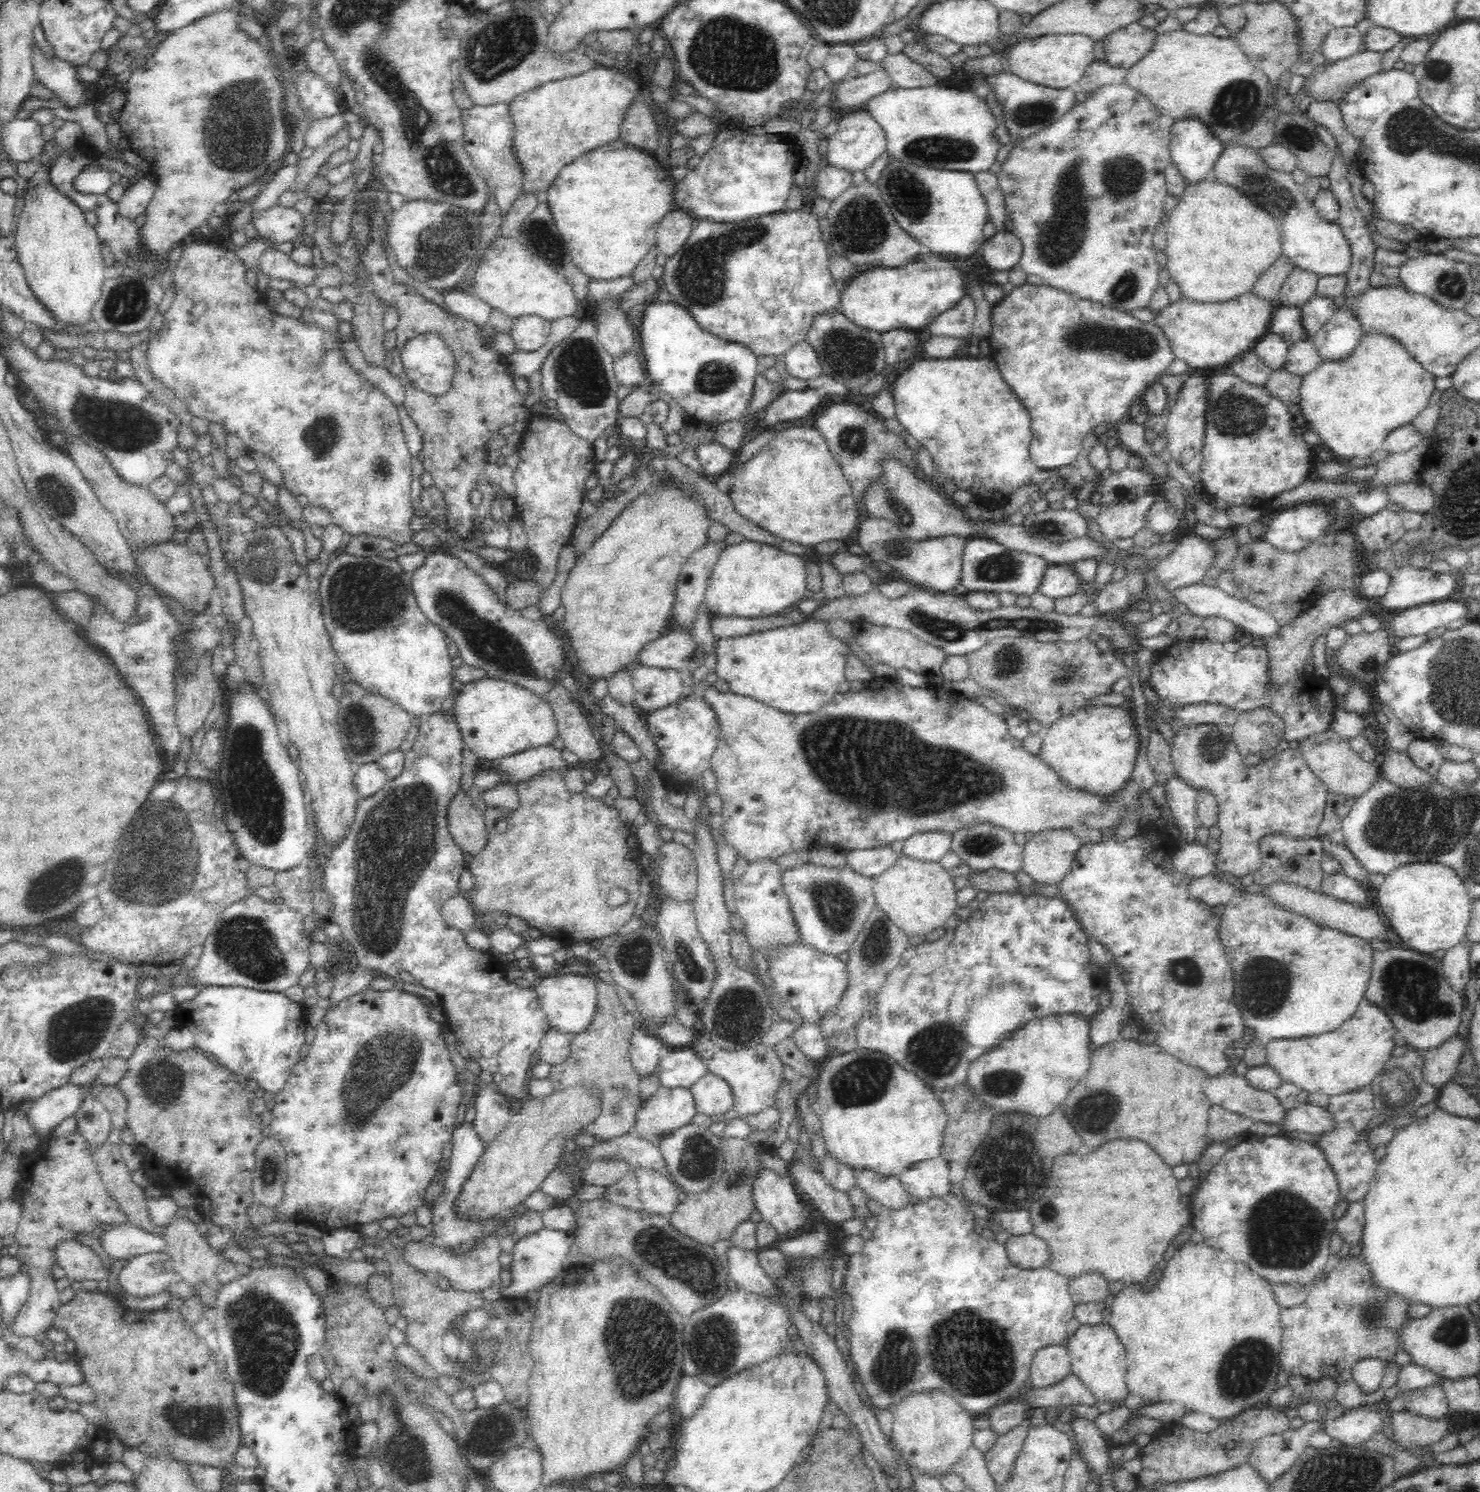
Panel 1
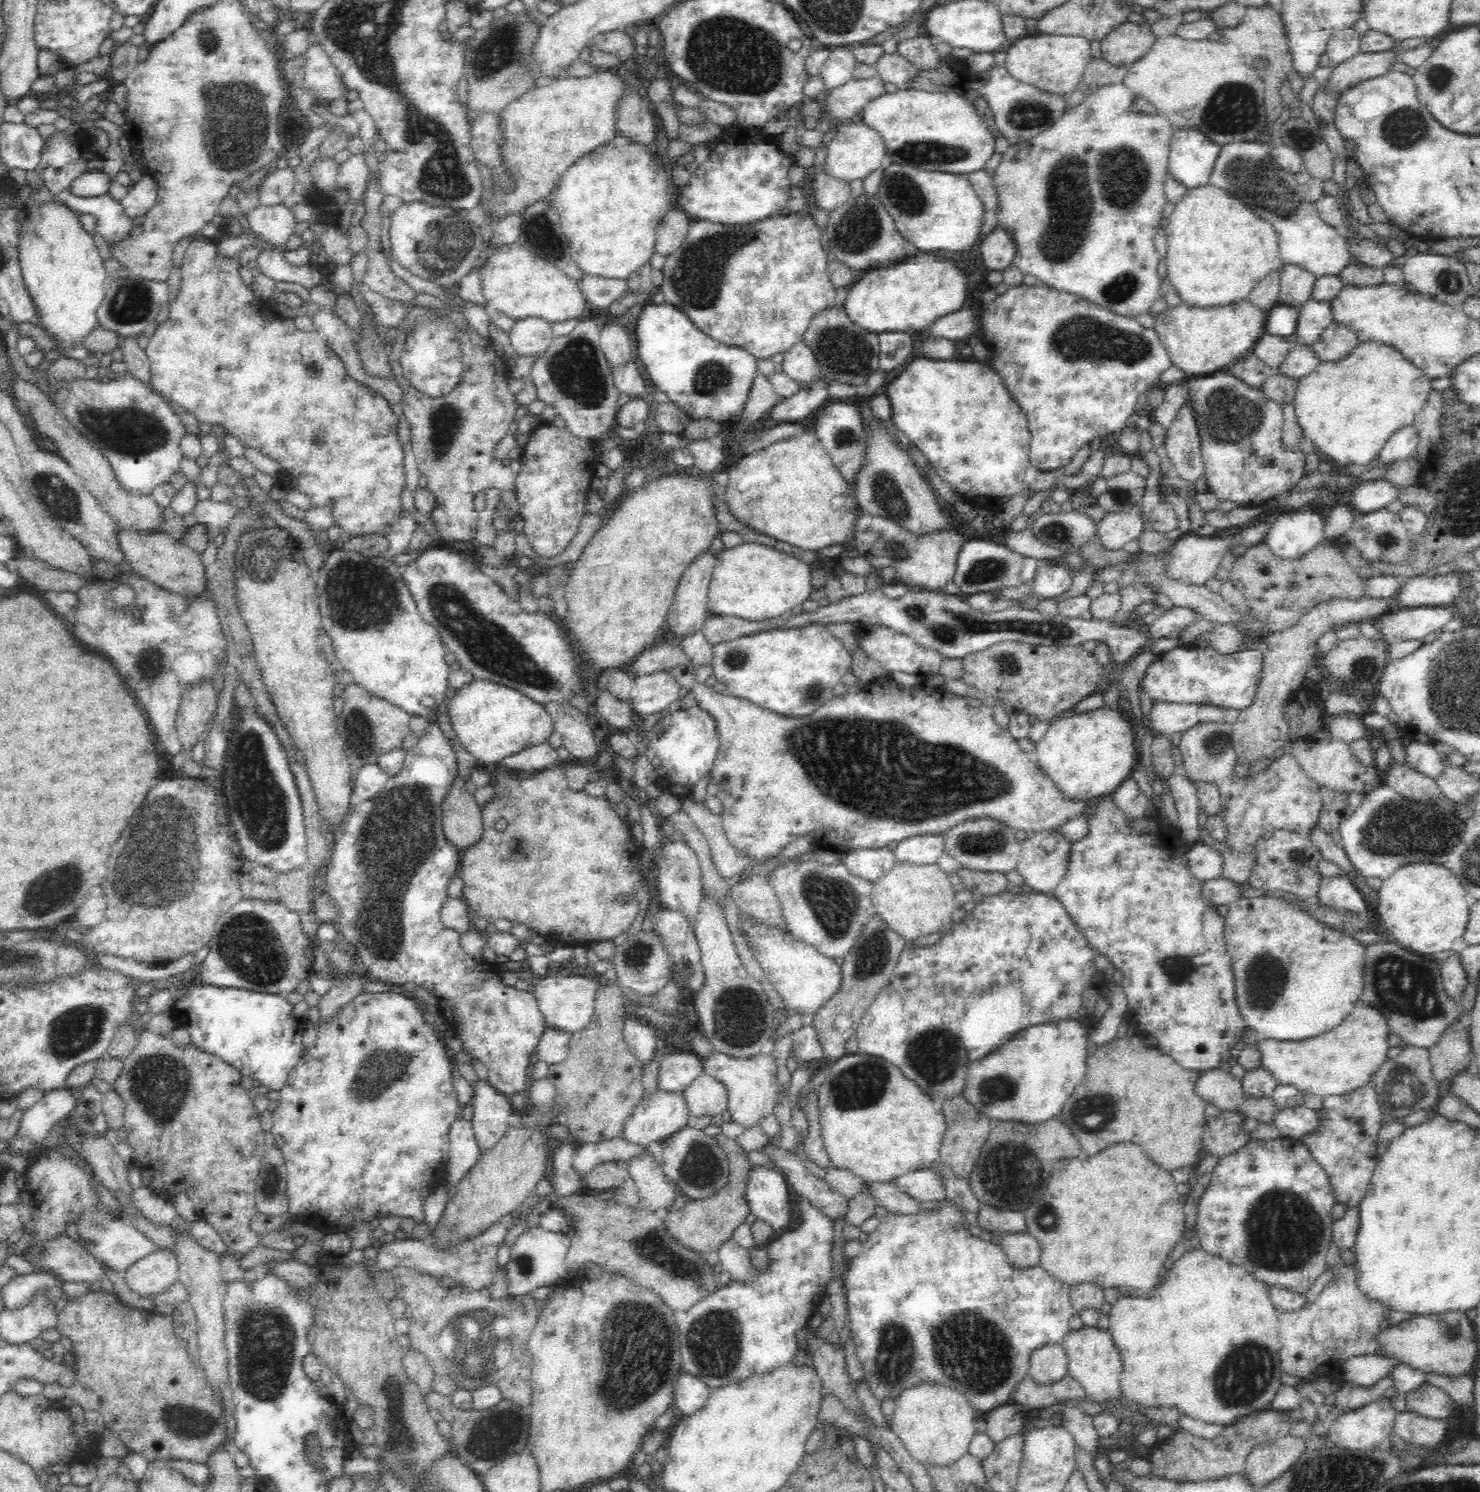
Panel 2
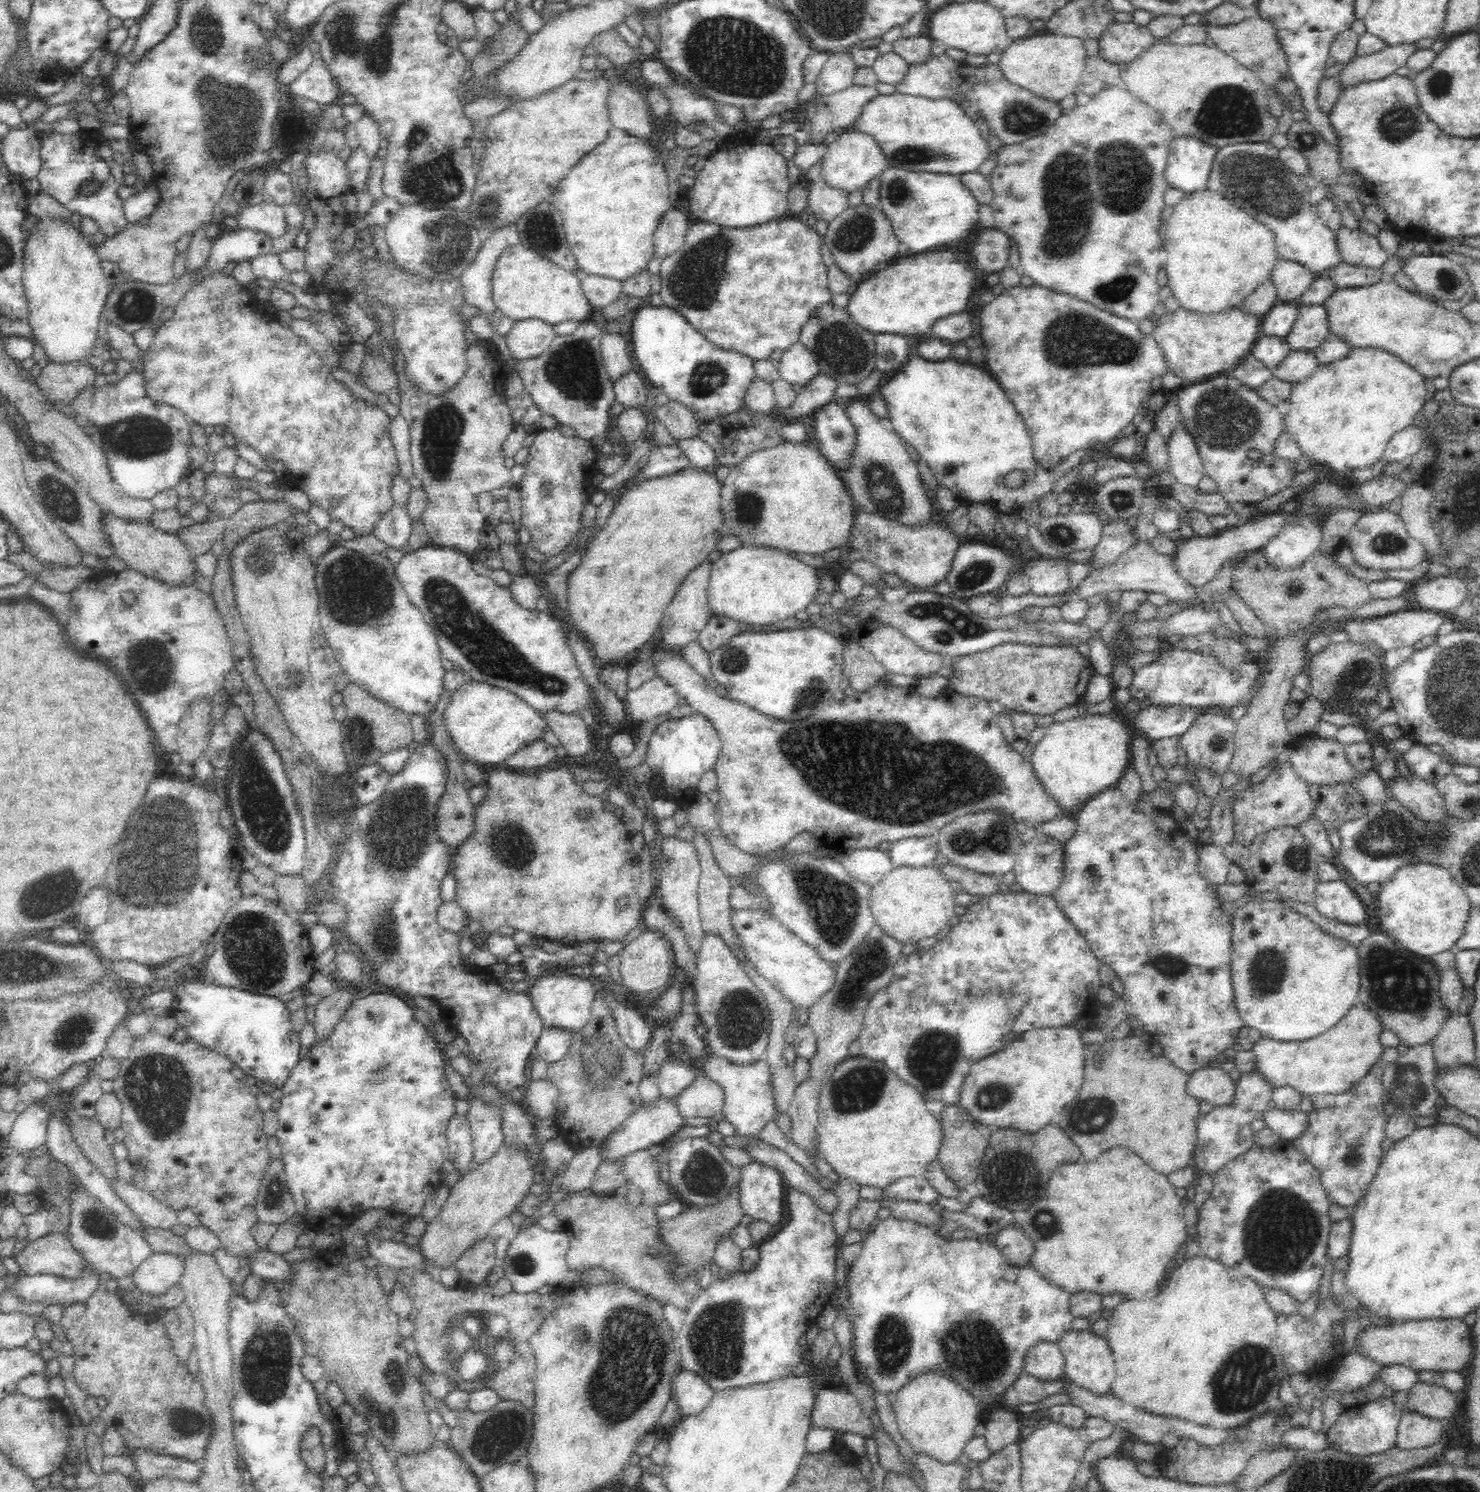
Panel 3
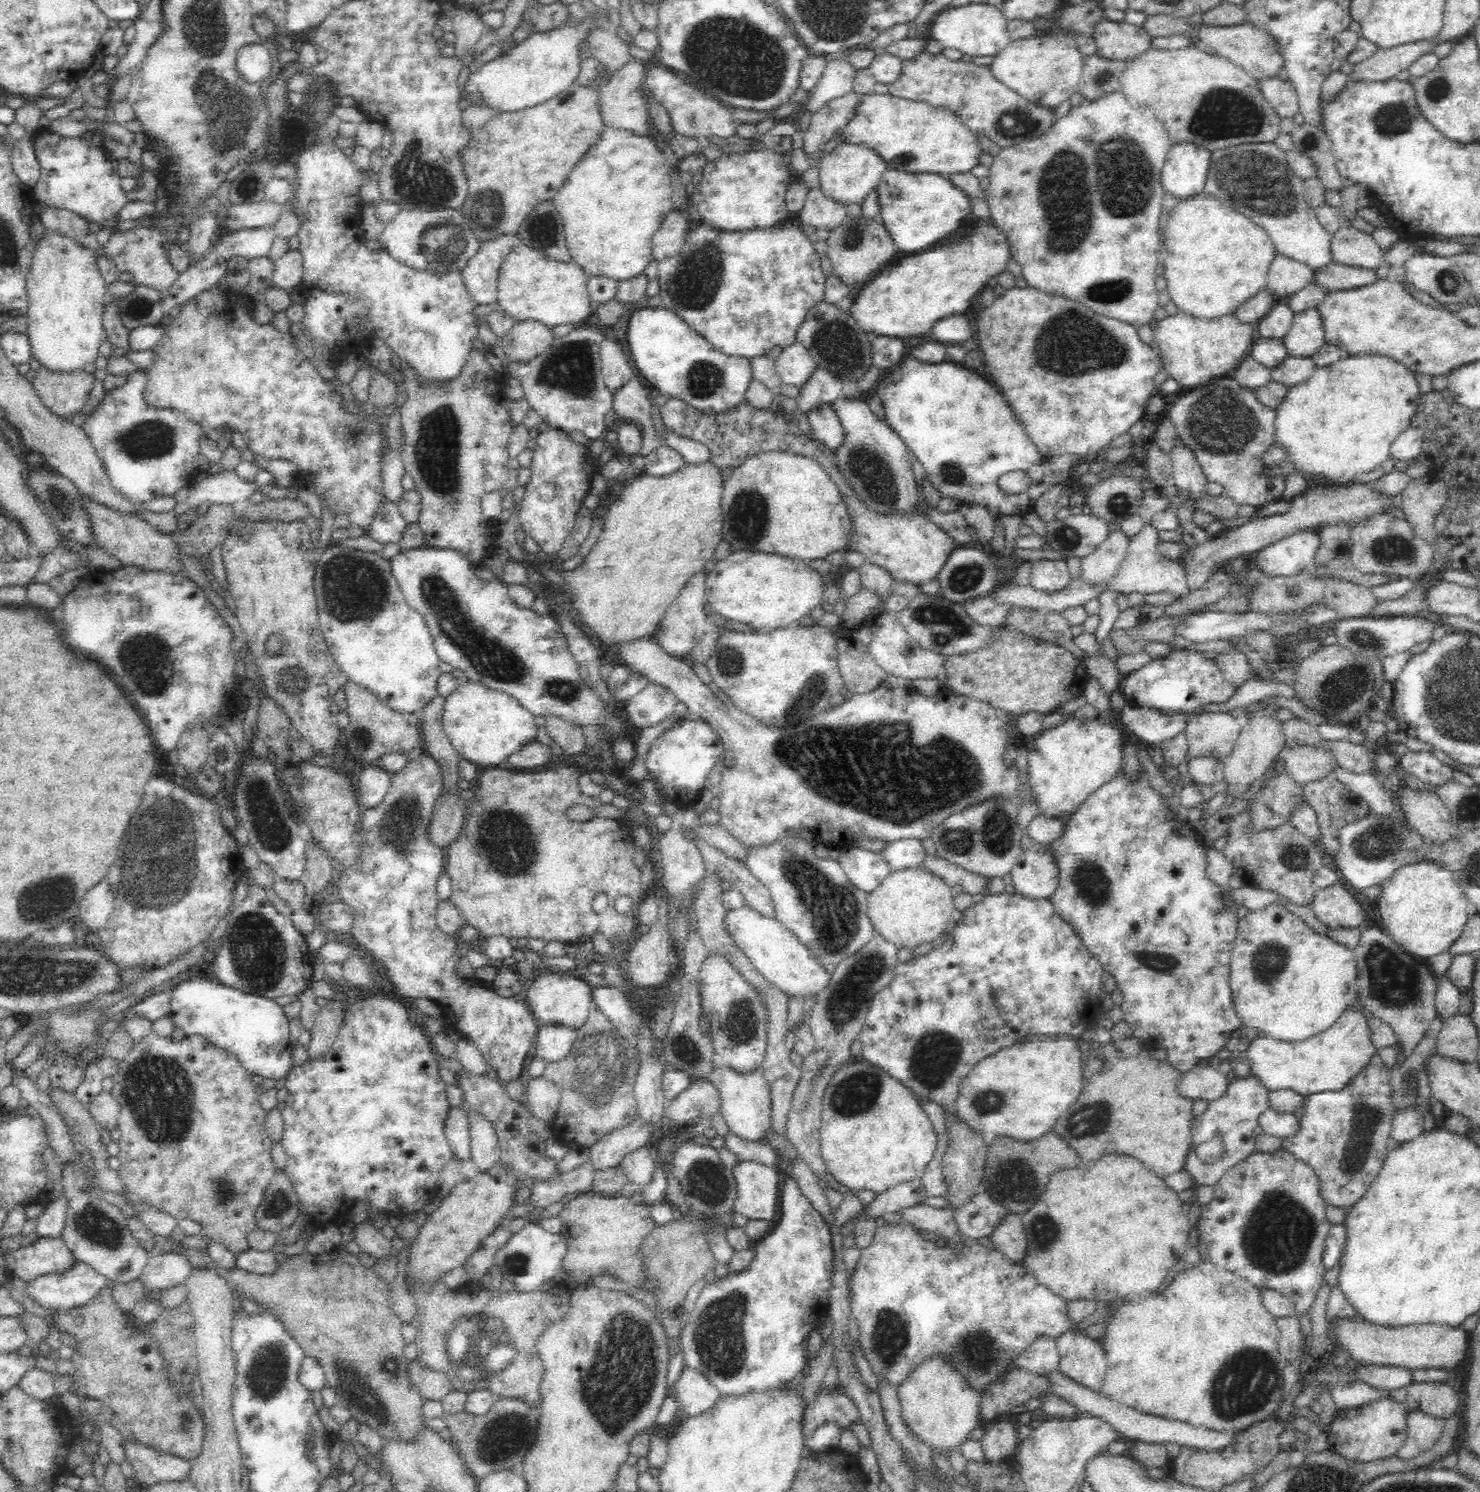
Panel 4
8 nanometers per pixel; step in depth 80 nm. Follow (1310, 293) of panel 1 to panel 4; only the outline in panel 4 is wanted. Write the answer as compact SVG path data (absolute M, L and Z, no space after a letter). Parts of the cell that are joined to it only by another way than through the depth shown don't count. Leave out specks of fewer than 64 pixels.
M1276 255L1267 274L1266 287L1280 301L1286 301L1313 281L1314 271L1306 264Z

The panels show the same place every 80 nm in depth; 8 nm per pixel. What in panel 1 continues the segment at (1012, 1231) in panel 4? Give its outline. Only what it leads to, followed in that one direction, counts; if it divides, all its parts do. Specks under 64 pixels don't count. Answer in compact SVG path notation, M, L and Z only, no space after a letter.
M1032 1233L1010 1236L1004 1245L1010 1261L1023 1269L1036 1270L1052 1264L1050 1245Z

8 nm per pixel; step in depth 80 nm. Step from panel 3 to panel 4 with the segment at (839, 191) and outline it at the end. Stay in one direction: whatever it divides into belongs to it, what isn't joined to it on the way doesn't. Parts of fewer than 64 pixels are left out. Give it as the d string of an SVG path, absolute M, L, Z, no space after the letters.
M816 186L808 191L804 208L798 216L799 222L815 229L832 230L846 216L846 207L844 202L830 197L822 187Z

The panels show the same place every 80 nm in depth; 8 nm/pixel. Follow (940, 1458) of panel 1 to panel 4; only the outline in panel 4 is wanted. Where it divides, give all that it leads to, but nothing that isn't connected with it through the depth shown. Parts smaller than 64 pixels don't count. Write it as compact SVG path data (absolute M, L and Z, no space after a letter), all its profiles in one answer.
M930 1358L920 1364L909 1378L897 1388L899 1408L903 1424L910 1434L940 1456L950 1456L957 1452L968 1440L970 1432L980 1422L979 1393L972 1390L963 1378L941 1358Z

